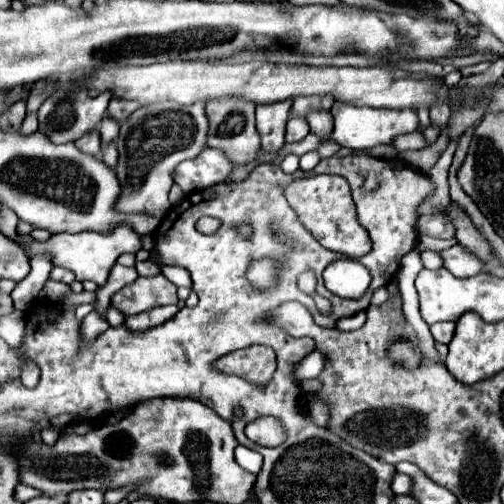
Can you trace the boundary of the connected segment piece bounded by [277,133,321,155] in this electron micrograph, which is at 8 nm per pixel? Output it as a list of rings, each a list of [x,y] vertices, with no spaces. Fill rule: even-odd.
[[[309,133],[303,141],[299,141],[299,145],[285,145],[285,147],[281,149],[281,153],[277,153],[277,155],[289,155],[289,153],[303,155],[303,153],[307,153],[307,151],[315,151],[319,145],[321,145],[321,139],[319,139],[319,137],[313,137],[313,135]]]

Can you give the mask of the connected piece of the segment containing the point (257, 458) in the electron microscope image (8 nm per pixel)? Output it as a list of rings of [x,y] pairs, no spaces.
[[[239,445],[239,447],[235,449],[235,457],[237,457],[237,463],[239,463],[245,471],[249,471],[249,473],[253,473],[253,475],[259,473],[261,463],[263,463],[263,457],[261,457],[257,451],[251,451],[251,449]]]

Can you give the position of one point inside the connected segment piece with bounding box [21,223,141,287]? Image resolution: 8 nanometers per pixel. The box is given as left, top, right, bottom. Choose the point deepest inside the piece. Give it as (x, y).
(90, 255)

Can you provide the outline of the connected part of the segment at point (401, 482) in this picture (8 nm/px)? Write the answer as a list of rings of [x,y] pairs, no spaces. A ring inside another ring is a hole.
[[[395,473],[393,475],[393,483],[391,483],[391,489],[395,495],[407,495],[411,491],[411,477],[409,475],[403,475],[403,473]]]

